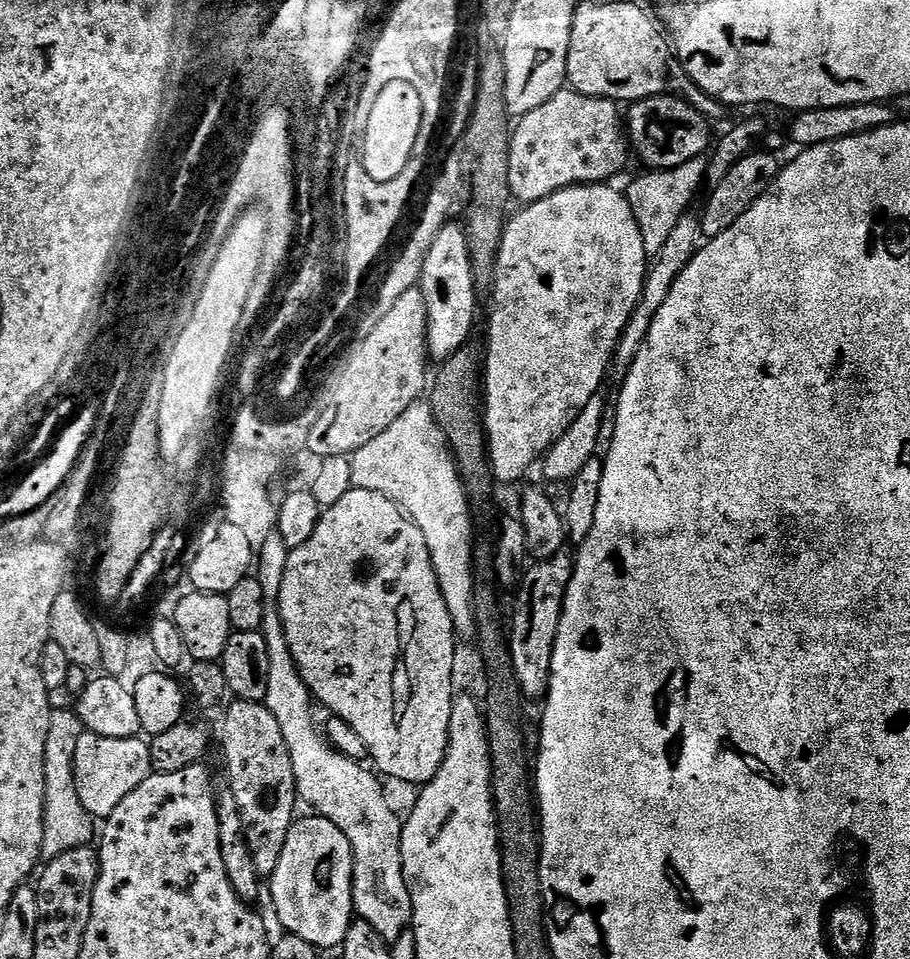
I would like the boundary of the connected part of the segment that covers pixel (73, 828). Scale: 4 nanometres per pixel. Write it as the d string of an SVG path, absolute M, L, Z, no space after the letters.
M57 707L50 718L50 734L46 734L46 754L44 755L44 837L41 857L50 861L66 850L88 844L92 836L94 818L82 806L78 798L78 786L74 782L74 754L78 751L78 738L85 732L83 722L71 707Z

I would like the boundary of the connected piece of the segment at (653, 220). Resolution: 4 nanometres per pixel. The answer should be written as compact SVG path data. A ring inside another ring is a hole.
M707 155L698 158L690 158L690 162L682 162L682 166L673 168L662 168L659 170L648 170L626 188L626 195L630 202L630 210L634 210L634 218L638 222L638 230L642 230L642 246L650 258L655 258L662 250L662 246L669 241L670 234L674 231L679 220L683 216L689 215L692 199L700 192L700 187L705 187L708 174L709 157Z

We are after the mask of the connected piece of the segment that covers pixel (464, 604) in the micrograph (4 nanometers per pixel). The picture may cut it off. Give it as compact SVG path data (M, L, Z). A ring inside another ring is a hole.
M417 402L413 404L411 408L406 410L406 414L402 414L389 426L387 432L378 434L378 438L374 438L372 444L362 446L362 450L352 453L350 457L352 461L352 486L362 490L373 488L376 492L391 496L394 503L400 505L407 516L416 523L418 530L422 530L422 538L426 538L426 546L430 550L434 574L438 578L438 586L442 590L442 598L446 602L446 610L450 610L450 618L452 619L452 624L456 627L456 635L460 638L464 638L464 636L472 638L476 635L476 618L472 609L472 596L476 593L478 583L477 577L472 577L472 564L474 565L472 515L474 515L474 512L469 505L468 495L464 492L464 483L460 481L460 474L455 459L441 447L442 449L436 448L433 450L432 461L429 464L423 464L422 461L416 460L413 464L405 466L404 473L400 473L400 468L396 464L392 464L387 468L387 464L392 460L392 448L388 444L396 444L399 440L424 440L431 432L435 433L436 431L436 422L432 419L432 413L427 403ZM371 460L377 464L377 468L373 472L371 466L368 465Z

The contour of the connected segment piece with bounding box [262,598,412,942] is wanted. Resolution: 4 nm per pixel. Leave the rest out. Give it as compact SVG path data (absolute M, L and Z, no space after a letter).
M280 598L264 600L264 627L266 650L270 654L270 678L266 682L266 698L262 703L274 714L278 727L282 729L282 738L286 738L286 750L290 750L290 762L294 762L294 778L296 779L296 795L301 801L309 804L309 809L326 817L346 838L350 838L352 851L352 907L359 919L370 922L374 930L385 942L398 938L398 934L409 931L412 922L412 899L404 881L402 870L402 854L400 853L401 817L396 817L394 809L388 805L384 797L381 777L371 767L359 760L351 760L337 752L327 739L316 729L316 720L312 717L314 697L308 690L308 683L302 678L300 667L296 665L294 654L288 645L284 633L284 623L280 617Z

